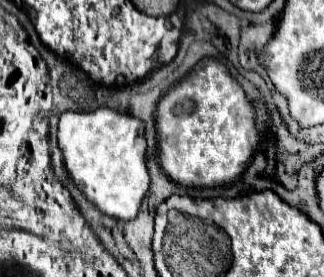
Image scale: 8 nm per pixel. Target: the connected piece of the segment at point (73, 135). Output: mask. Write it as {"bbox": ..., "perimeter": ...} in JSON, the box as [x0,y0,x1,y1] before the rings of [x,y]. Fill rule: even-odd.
{"bbox":[57,108,149,220],"perimeter":[[[111,108],[65,112],[59,118],[57,138],[67,174],[97,210],[117,220],[133,220],[149,188],[143,130],[141,120]]]}

